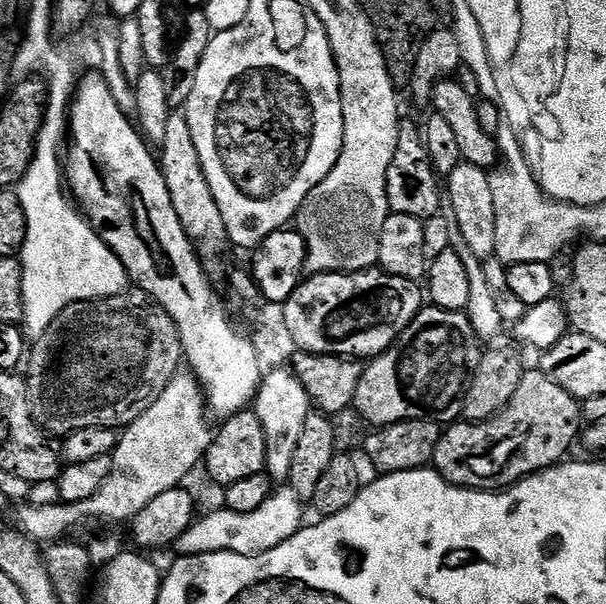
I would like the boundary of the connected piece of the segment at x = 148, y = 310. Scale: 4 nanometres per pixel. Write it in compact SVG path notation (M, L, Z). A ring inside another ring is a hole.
M130 288L116 296L93 298L87 302L73 302L71 306L64 308L64 312L60 312L60 316L56 316L56 320L46 329L42 337L33 343L32 349L29 351L28 361L24 366L24 379L27 386L27 398L31 404L31 412L34 414L35 421L45 427L46 430L48 428L50 430L62 430L61 432L79 430L85 426L110 428L115 425L113 422L129 423L158 397L163 387L179 371L180 366L178 364L182 364L183 360L182 341L180 340L180 332L176 328L176 320L172 320L172 316L168 316L168 312L164 312L160 303L149 298L143 290Z

